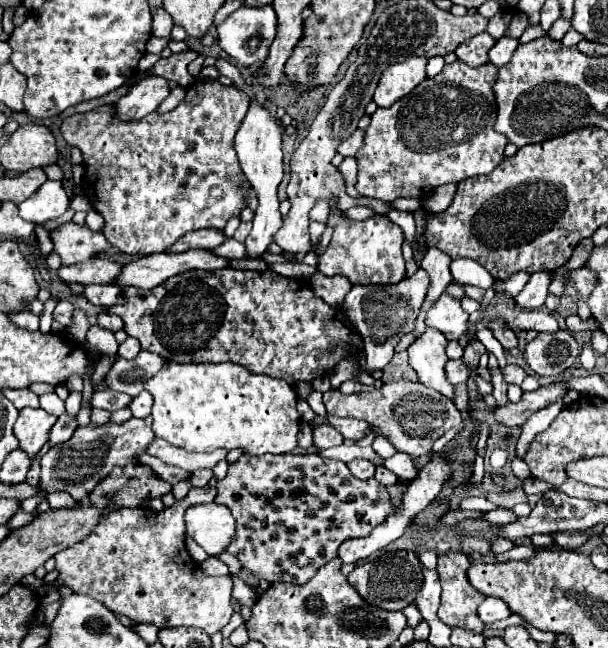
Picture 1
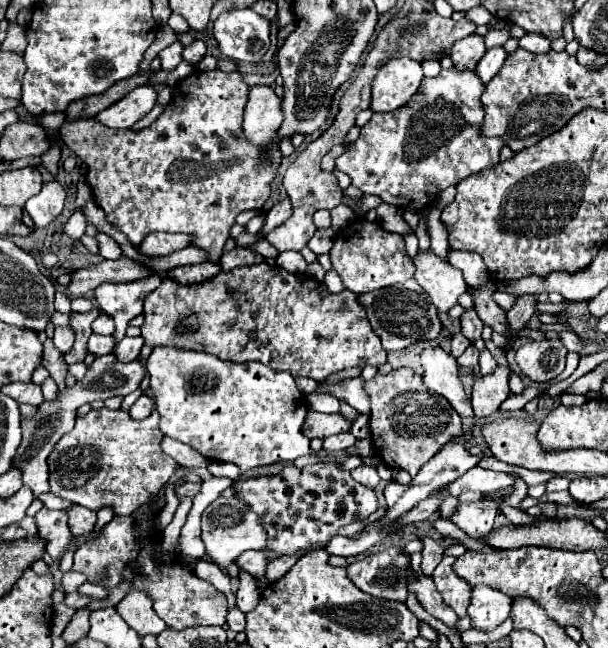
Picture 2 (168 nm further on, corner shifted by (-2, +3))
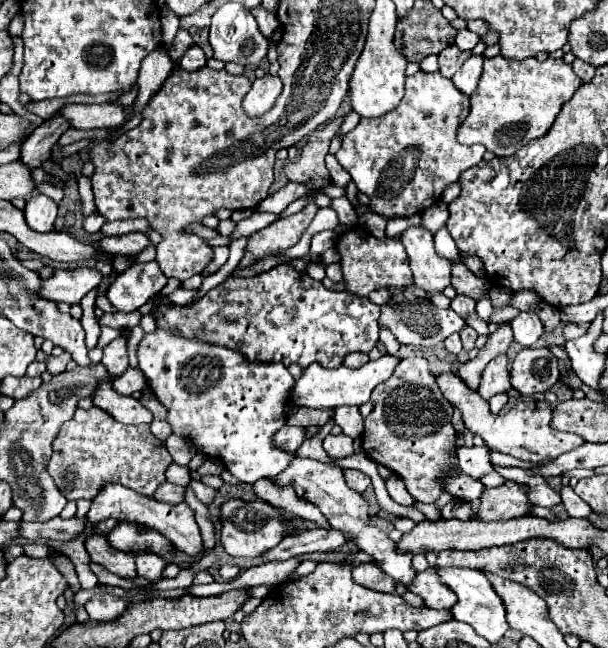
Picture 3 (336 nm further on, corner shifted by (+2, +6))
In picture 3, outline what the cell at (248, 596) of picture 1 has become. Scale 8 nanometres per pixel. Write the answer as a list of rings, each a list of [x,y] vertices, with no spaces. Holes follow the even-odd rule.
[[[232,500],[222,506],[222,546],[230,556],[244,556],[244,558],[256,558],[268,552],[270,548],[278,546],[282,538],[290,536],[298,528],[292,524],[292,518],[288,518],[280,508],[254,500],[254,502],[242,502]]]

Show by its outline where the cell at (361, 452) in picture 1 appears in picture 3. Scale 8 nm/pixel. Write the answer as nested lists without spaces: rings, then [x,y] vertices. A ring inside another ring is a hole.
[[[156,328],[154,332],[144,334],[138,344],[138,368],[144,372],[156,398],[168,408],[168,424],[172,426],[172,432],[190,440],[194,446],[202,446],[202,452],[208,458],[220,460],[242,482],[252,484],[260,478],[272,478],[294,458],[294,454],[272,446],[274,432],[286,424],[284,406],[290,402],[290,390],[294,386],[294,378],[284,364],[250,362],[240,352],[186,338],[178,334],[176,328]]]

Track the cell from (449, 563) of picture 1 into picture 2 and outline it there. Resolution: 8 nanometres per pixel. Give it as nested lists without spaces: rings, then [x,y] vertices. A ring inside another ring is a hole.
[[[444,555],[440,565],[434,569],[432,581],[434,581],[438,593],[442,595],[444,603],[448,607],[452,607],[458,617],[466,617],[468,615],[466,609],[470,605],[470,591],[472,591],[472,587],[462,577],[456,575],[454,561],[456,561],[456,557]]]

